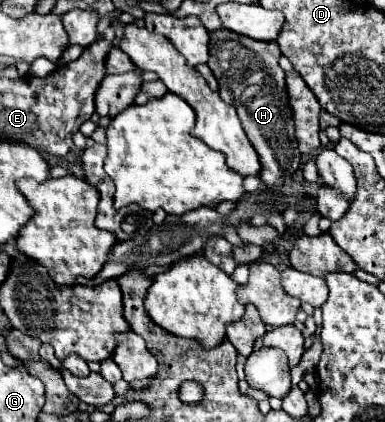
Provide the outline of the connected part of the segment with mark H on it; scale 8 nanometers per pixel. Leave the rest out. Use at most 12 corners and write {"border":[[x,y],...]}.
{"border":[[225,28],[207,64],[267,186],[301,164],[281,50]]}

